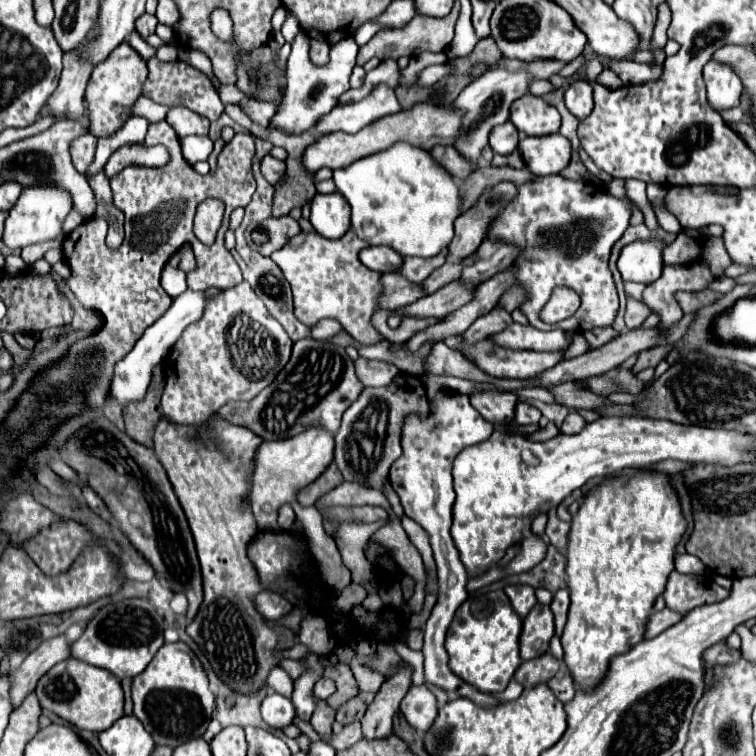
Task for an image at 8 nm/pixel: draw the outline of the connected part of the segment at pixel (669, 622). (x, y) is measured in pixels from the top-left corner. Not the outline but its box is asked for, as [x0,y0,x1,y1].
[646,608,682,638]

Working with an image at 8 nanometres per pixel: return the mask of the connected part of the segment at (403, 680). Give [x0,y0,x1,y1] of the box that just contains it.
[362,664,412,740]

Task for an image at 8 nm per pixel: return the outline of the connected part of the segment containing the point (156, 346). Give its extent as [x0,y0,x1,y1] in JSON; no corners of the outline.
[110,288,218,408]

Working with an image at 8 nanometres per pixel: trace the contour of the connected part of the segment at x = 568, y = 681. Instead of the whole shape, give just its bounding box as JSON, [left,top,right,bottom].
[548,672,576,702]

